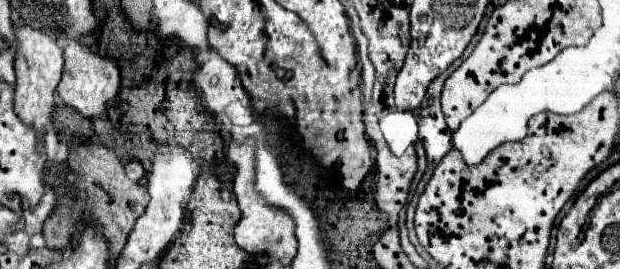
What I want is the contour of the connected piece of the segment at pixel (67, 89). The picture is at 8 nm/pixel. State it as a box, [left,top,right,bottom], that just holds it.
[57,39,119,117]

